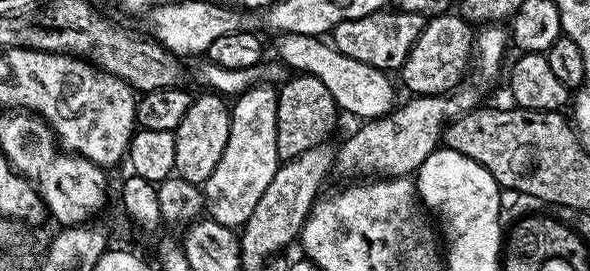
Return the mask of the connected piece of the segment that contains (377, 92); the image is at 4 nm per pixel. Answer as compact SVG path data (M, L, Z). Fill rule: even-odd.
M281 34L276 37L277 52L280 63L286 69L297 74L308 74L319 78L327 90L331 90L331 98L335 98L338 109L342 113L350 112L358 116L358 121L380 120L394 111L393 84L382 69L371 66L367 62L359 62L355 58L347 58L347 54L339 54L332 43L319 36L307 34Z

